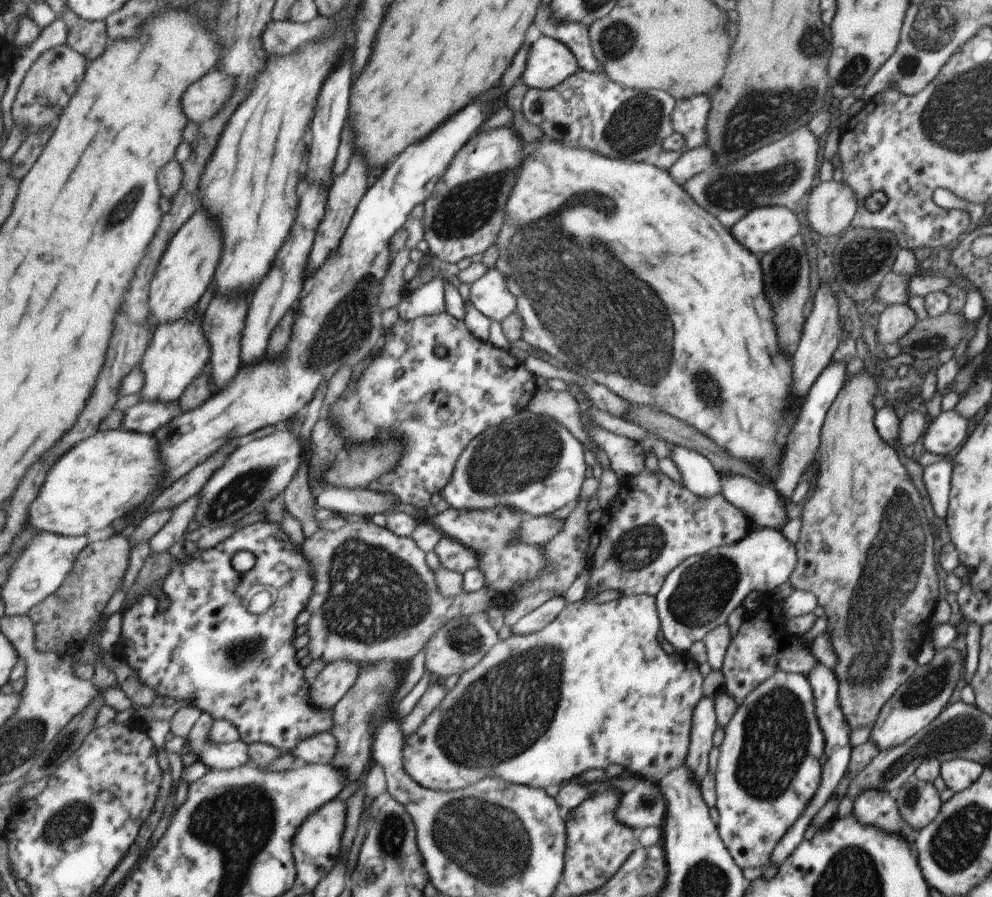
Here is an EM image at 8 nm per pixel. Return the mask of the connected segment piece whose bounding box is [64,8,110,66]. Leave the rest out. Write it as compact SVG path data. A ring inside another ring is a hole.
M66 8L64 18L68 22L70 37L68 44L78 53L87 57L88 66L92 66L94 60L98 60L110 44L106 21L88 21L81 18L70 8Z

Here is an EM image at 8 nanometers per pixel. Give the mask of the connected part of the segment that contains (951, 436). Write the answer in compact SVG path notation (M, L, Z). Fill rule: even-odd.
M955 408L942 411L935 420L928 421L924 448L936 456L953 455L967 440L972 427L972 423L958 415Z

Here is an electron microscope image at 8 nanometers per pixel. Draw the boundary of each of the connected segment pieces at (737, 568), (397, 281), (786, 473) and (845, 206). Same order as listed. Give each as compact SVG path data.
M767 527L751 529L739 543L689 557L667 577L663 589L655 597L665 640L680 655L686 655L694 643L702 641L714 628L725 626L730 614L742 606L748 594L766 594L785 584L796 564L794 544L779 530Z
M407 248L401 250L396 260L392 260L390 268L381 283L380 295L378 296L378 307L380 310L386 311L392 307L398 307L401 302L400 292L404 281L404 270L408 261L410 251Z
M837 354L832 359L832 364L826 366L826 370L818 376L818 380L814 382L812 390L808 392L808 398L804 400L802 404L802 414L798 416L798 422L794 424L790 436L788 436L788 442L784 446L784 456L782 456L782 464L780 464L780 470L778 470L778 476L773 482L773 486L780 499L786 502L790 502L792 494L796 489L796 484L802 480L804 472L814 464L816 460L816 454L820 450L820 430L822 430L822 424L824 424L824 418L826 418L826 412L830 408L830 404L836 400L838 392L842 390L846 380L845 369L846 362L843 360L843 355Z
M822 181L808 198L808 222L822 236L840 236L856 210L855 195L842 181Z

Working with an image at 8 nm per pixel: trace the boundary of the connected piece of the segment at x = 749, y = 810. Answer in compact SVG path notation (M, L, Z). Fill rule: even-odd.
M788 671L772 674L738 706L724 732L715 773L715 806L720 813L718 830L740 869L765 866L771 862L783 837L810 806L821 784L820 756L824 754L824 733L808 678L803 673Z

